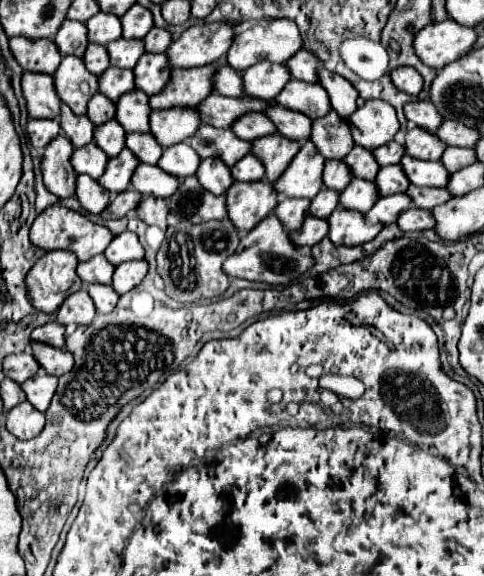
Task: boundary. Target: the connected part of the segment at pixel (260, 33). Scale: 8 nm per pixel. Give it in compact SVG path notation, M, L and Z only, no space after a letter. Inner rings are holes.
M274 20L270 26L252 26L234 36L226 54L228 64L236 70L246 70L260 60L286 64L294 52L302 48L302 36L294 20Z

